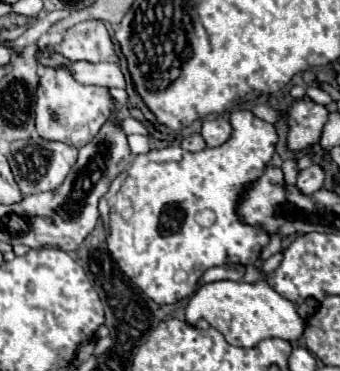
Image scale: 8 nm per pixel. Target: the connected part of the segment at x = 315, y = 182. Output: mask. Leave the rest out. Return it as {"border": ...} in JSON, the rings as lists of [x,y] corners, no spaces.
{"border":[[[312,165],[308,169],[302,169],[298,173],[298,181],[296,185],[300,187],[302,193],[314,193],[316,189],[320,189],[324,183],[324,169],[322,165]]]}

